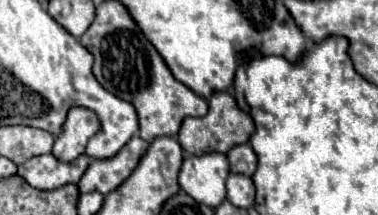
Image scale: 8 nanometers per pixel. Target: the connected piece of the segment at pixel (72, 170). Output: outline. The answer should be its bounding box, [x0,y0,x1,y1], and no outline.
[18,153,92,191]

